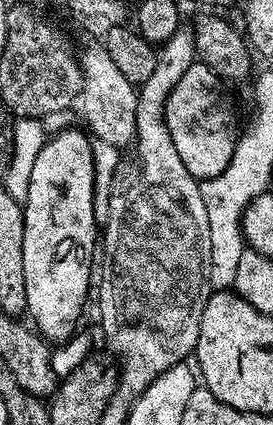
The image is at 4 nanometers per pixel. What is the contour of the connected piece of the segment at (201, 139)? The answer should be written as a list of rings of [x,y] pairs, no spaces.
[[[197,63],[190,66],[182,79],[178,79],[164,104],[170,139],[174,139],[174,147],[178,147],[182,163],[186,163],[186,171],[197,179],[221,175],[234,155],[238,138],[236,109],[223,87],[221,78],[210,66]]]

